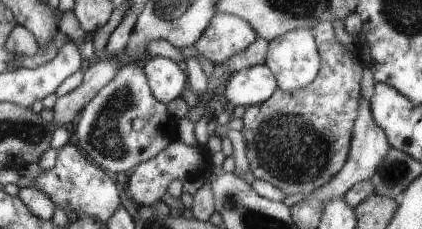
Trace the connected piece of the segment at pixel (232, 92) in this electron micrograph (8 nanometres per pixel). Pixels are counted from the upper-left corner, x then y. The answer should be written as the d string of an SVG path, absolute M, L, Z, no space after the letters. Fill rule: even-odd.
M254 66L231 72L225 85L225 97L232 105L248 107L266 101L277 89L277 81L268 67Z

